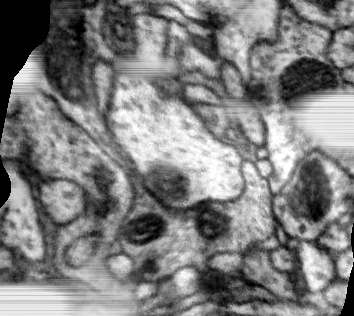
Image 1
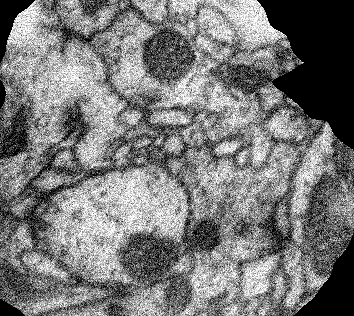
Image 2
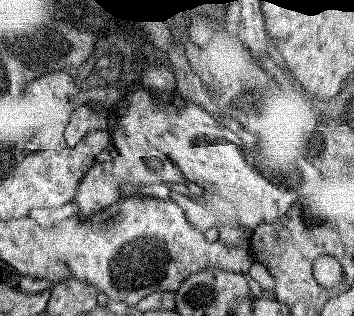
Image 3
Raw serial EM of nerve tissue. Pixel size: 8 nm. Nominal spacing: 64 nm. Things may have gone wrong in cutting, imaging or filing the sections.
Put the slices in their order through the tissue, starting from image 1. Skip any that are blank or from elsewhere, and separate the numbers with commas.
1, 2, 3

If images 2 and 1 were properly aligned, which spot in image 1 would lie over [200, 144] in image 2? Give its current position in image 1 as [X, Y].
[272, 193]

